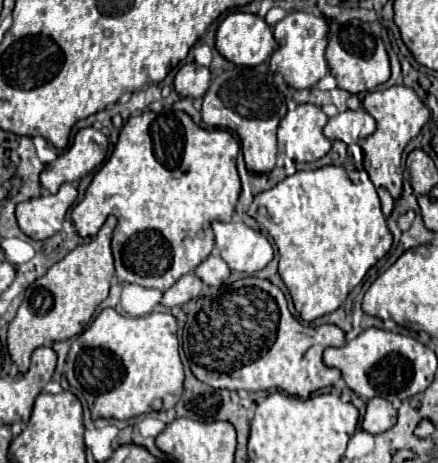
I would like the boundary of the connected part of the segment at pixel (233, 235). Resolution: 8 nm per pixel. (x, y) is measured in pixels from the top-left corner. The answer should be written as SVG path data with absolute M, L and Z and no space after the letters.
M215 221L211 227L215 233L215 247L231 271L251 275L261 271L273 259L271 243L260 231L247 227L245 223Z

